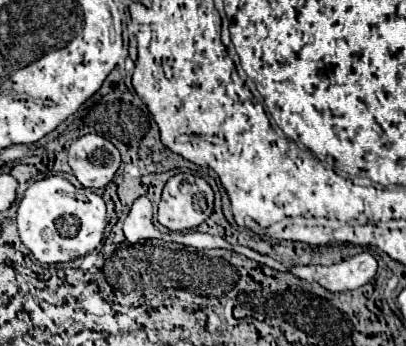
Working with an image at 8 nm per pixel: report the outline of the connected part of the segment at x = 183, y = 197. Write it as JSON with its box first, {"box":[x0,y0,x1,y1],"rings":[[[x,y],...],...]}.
{"box":[158,174,214,230],"rings":[[[176,174],[164,184],[158,222],[168,230],[188,230],[202,224],[212,210],[214,192],[208,182],[192,174]]]}

